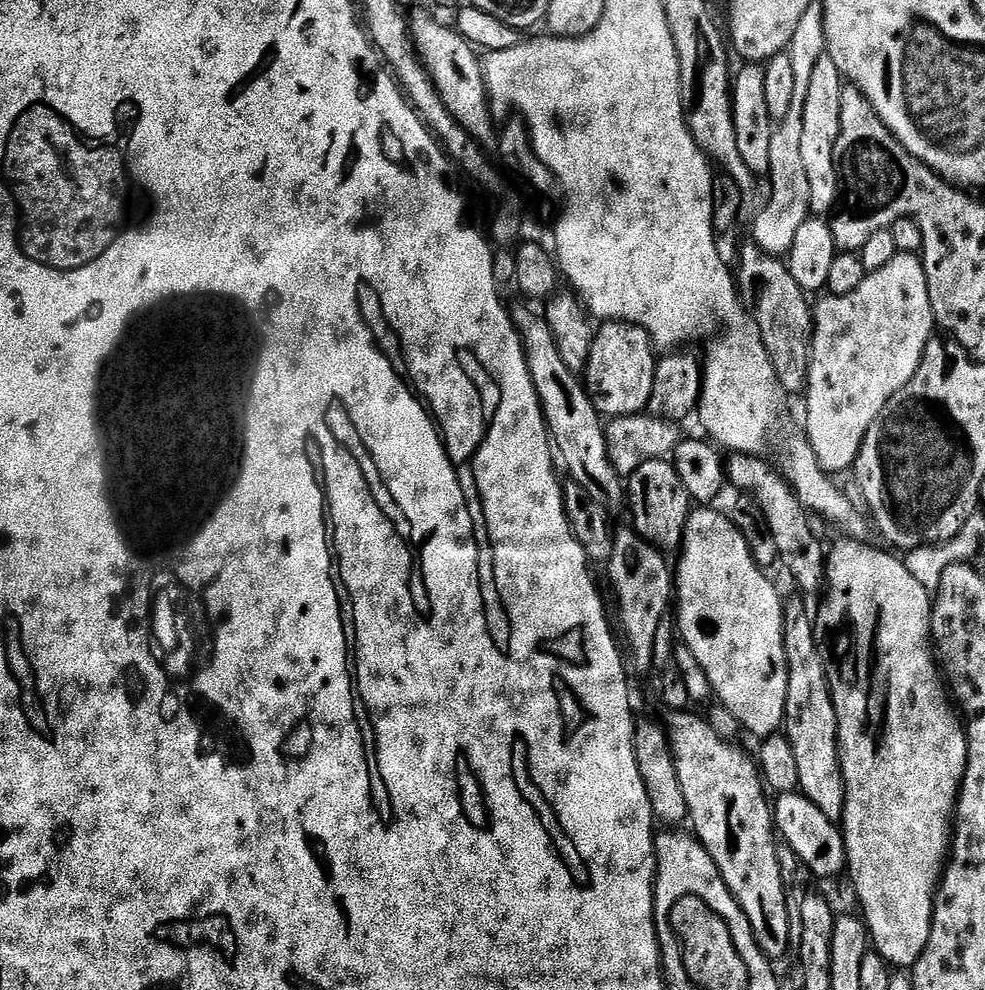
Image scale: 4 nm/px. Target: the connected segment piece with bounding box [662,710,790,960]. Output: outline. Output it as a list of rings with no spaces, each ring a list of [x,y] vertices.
[[[668,710],[663,713],[662,723],[664,729],[668,731],[668,741],[672,747],[674,754],[674,762],[678,766],[678,783],[682,785],[682,794],[686,798],[686,806],[688,807],[688,820],[690,821],[691,831],[696,839],[702,842],[702,846],[706,846],[706,850],[710,854],[710,858],[714,858],[714,862],[718,866],[718,870],[722,874],[722,878],[726,882],[726,886],[730,886],[730,894],[734,894],[734,898],[738,902],[738,906],[742,906],[742,910],[746,914],[747,920],[751,924],[752,932],[755,934],[755,940],[758,942],[760,949],[771,960],[778,960],[788,950],[790,944],[790,916],[788,914],[788,892],[784,889],[784,872],[780,869],[780,856],[776,853],[776,844],[778,845],[778,836],[774,831],[774,821],[772,818],[772,804],[770,800],[764,797],[766,793],[766,785],[761,777],[760,770],[755,759],[752,760],[739,748],[740,744],[731,740],[723,740],[714,734],[714,730],[708,725],[707,719],[703,715],[695,716],[692,710]]]

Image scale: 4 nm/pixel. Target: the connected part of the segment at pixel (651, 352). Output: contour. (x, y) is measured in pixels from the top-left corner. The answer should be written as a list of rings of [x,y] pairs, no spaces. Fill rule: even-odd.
[[[609,320],[596,328],[592,357],[582,379],[601,417],[639,416],[647,409],[650,390],[654,390],[657,359],[652,335],[642,326]]]

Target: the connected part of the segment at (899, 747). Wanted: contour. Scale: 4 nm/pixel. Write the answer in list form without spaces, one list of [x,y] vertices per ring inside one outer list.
[[[840,538],[826,556],[824,578],[826,591],[820,609],[814,612],[814,635],[820,643],[820,652],[828,666],[828,688],[832,692],[834,710],[838,714],[838,742],[840,743],[840,765],[846,786],[846,806],[842,831],[848,855],[846,876],[857,887],[859,911],[868,925],[871,947],[889,966],[896,970],[911,970],[918,962],[932,929],[932,906],[937,887],[942,879],[946,861],[950,856],[950,837],[954,832],[954,813],[960,795],[960,785],[964,782],[964,771],[968,761],[968,733],[953,701],[949,689],[942,679],[937,657],[932,643],[932,601],[929,589],[922,586],[907,569],[905,561],[891,551],[871,548],[864,540]]]

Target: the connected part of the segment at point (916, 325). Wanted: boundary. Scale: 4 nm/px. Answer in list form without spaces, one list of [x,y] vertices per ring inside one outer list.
[[[899,251],[890,262],[886,262],[886,266],[882,266],[882,270],[867,273],[858,290],[850,290],[850,294],[841,296],[824,294],[817,299],[820,301],[815,301],[811,356],[808,359],[806,391],[802,396],[808,407],[803,427],[824,472],[837,474],[847,468],[849,471],[855,465],[866,430],[870,430],[874,418],[882,414],[886,402],[890,402],[890,398],[894,398],[894,394],[898,394],[898,390],[902,390],[920,368],[926,346],[934,338],[932,328],[937,327],[924,266],[925,261],[919,255]]]

